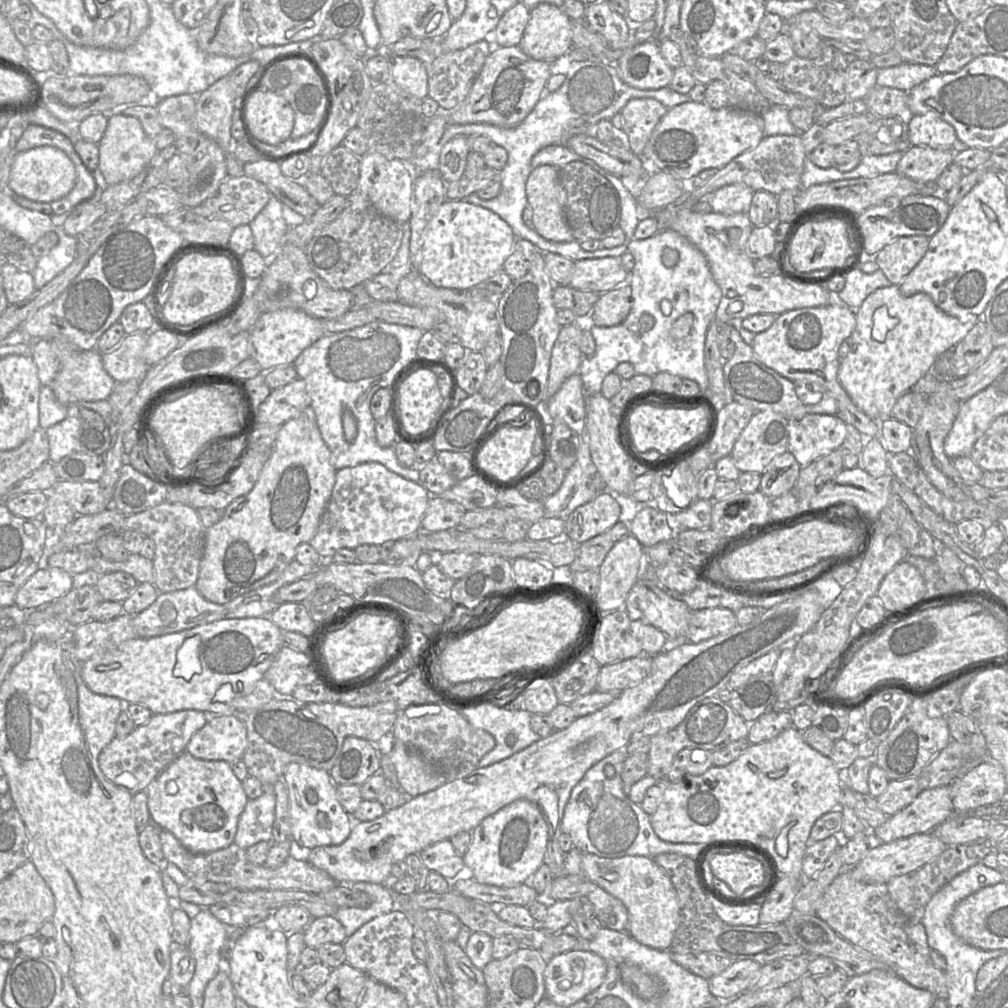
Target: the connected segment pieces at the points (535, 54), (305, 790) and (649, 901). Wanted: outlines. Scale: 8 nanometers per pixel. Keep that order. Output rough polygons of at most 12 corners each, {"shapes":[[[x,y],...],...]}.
{"shapes":[[[561,7],[530,10],[519,47],[555,61],[572,47],[571,19]],[[292,762],[293,841],[340,845],[354,821],[330,772]],[[583,854],[585,878],[625,905],[629,935],[670,949],[671,879],[653,858]]]}

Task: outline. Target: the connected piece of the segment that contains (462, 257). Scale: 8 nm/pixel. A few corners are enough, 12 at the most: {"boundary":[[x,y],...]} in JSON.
{"boundary":[[446,200],[420,275],[469,290],[503,269],[516,241],[496,213]]}

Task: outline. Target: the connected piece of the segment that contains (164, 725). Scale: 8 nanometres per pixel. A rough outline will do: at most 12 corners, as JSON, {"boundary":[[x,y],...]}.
{"boundary":[[204,712],[152,714],[98,757],[132,795],[186,751]]}

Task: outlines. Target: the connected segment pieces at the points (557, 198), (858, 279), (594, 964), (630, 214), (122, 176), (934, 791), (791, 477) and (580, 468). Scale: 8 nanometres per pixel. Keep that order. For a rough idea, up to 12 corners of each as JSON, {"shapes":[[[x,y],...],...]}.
{"shapes":[[[533,169],[526,195],[535,231],[548,241],[575,239],[566,220],[560,169]],[[858,267],[838,295],[858,309],[875,290],[892,285],[880,268]],[[591,951],[550,958],[545,997],[568,1007],[596,990],[607,965]],[[603,169],[621,201],[620,228],[628,241],[641,220],[636,193]],[[108,114],[97,145],[103,186],[136,177],[158,152],[139,120]],[[952,786],[926,789],[875,829],[883,843],[954,815]],[[789,451],[761,474],[760,492],[792,491],[801,469]],[[589,435],[579,436],[576,462],[561,487],[542,501],[544,517],[565,521],[592,500],[597,473]]]}

